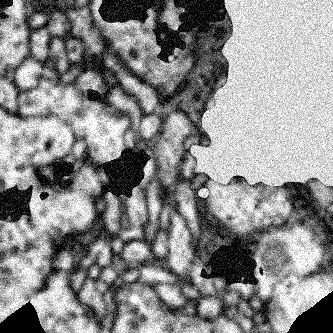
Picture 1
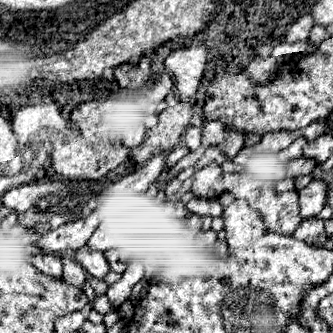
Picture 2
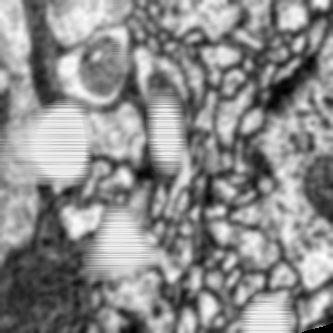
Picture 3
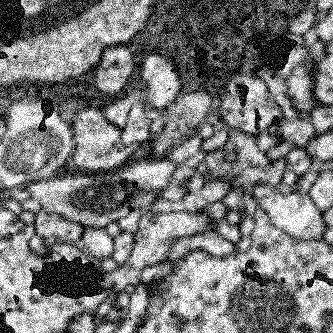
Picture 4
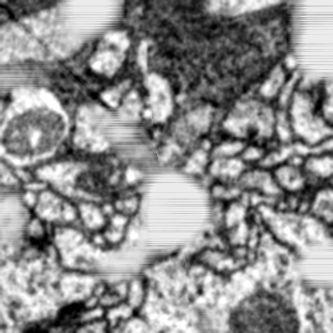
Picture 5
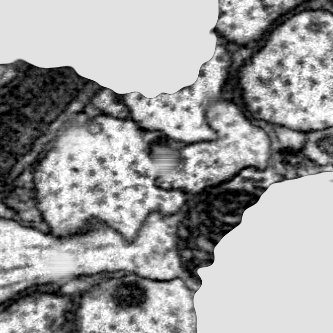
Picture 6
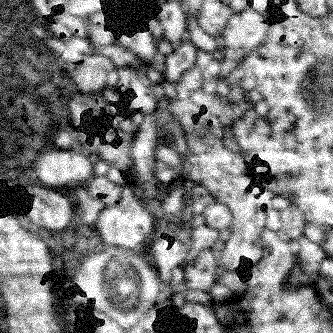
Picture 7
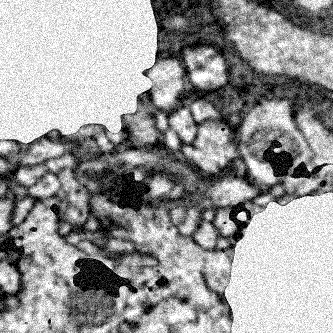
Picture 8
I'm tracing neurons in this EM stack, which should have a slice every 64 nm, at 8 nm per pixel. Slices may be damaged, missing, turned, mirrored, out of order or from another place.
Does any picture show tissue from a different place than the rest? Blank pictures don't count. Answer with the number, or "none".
6

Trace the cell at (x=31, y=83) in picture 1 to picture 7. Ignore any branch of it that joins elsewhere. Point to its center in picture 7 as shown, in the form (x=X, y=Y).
(x=213, y=18)

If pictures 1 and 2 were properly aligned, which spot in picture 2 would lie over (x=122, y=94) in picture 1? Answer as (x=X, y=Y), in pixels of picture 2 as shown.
(x=236, y=142)

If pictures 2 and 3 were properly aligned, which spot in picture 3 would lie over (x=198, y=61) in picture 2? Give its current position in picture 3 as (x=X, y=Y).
(x=77, y=239)

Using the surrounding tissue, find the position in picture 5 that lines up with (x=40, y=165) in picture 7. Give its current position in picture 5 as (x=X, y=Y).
(x=153, y=76)

